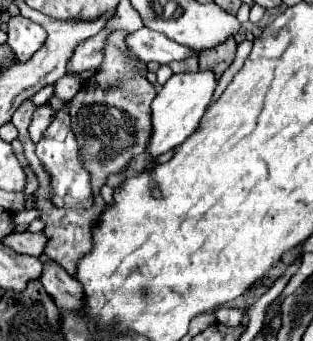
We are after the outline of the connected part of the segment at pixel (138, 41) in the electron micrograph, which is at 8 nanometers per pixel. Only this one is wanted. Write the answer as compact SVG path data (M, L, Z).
M147 27L131 33L127 37L127 45L129 45L129 51L149 63L149 61L155 61L159 65L165 65L165 63L173 63L173 61L185 61L189 59L193 53L199 55L201 51L195 51L191 47L185 47L185 45L179 45L175 41L171 41L167 35L159 33L159 31L151 31Z

